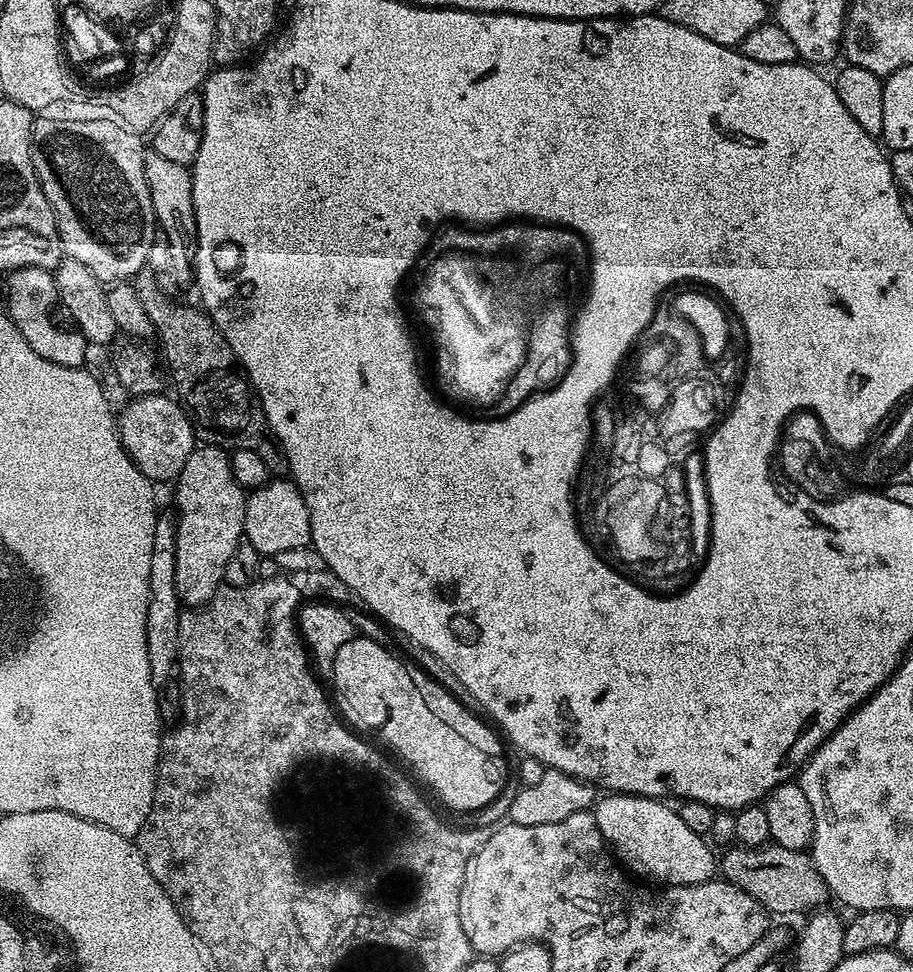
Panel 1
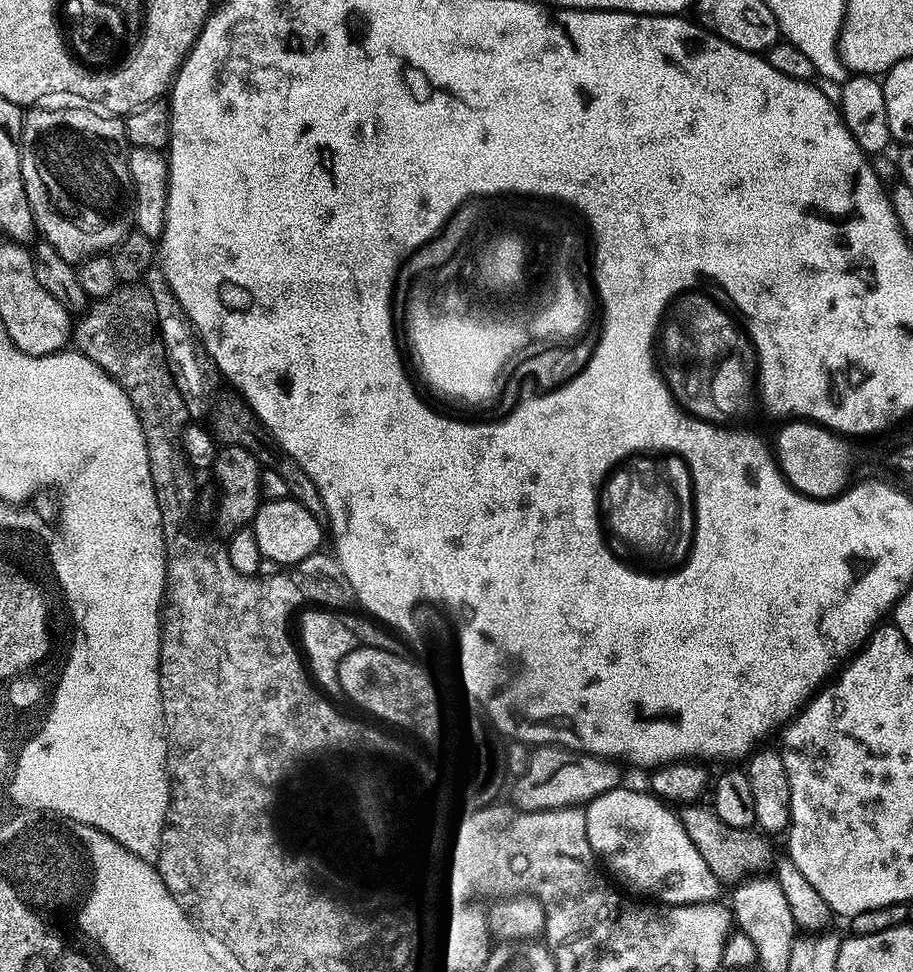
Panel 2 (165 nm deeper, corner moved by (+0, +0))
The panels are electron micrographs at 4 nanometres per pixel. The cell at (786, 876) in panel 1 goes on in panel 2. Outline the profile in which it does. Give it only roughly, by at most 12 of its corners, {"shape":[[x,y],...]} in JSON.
{"shape":[[687,805],[683,828],[726,886],[773,867],[767,835]]}

